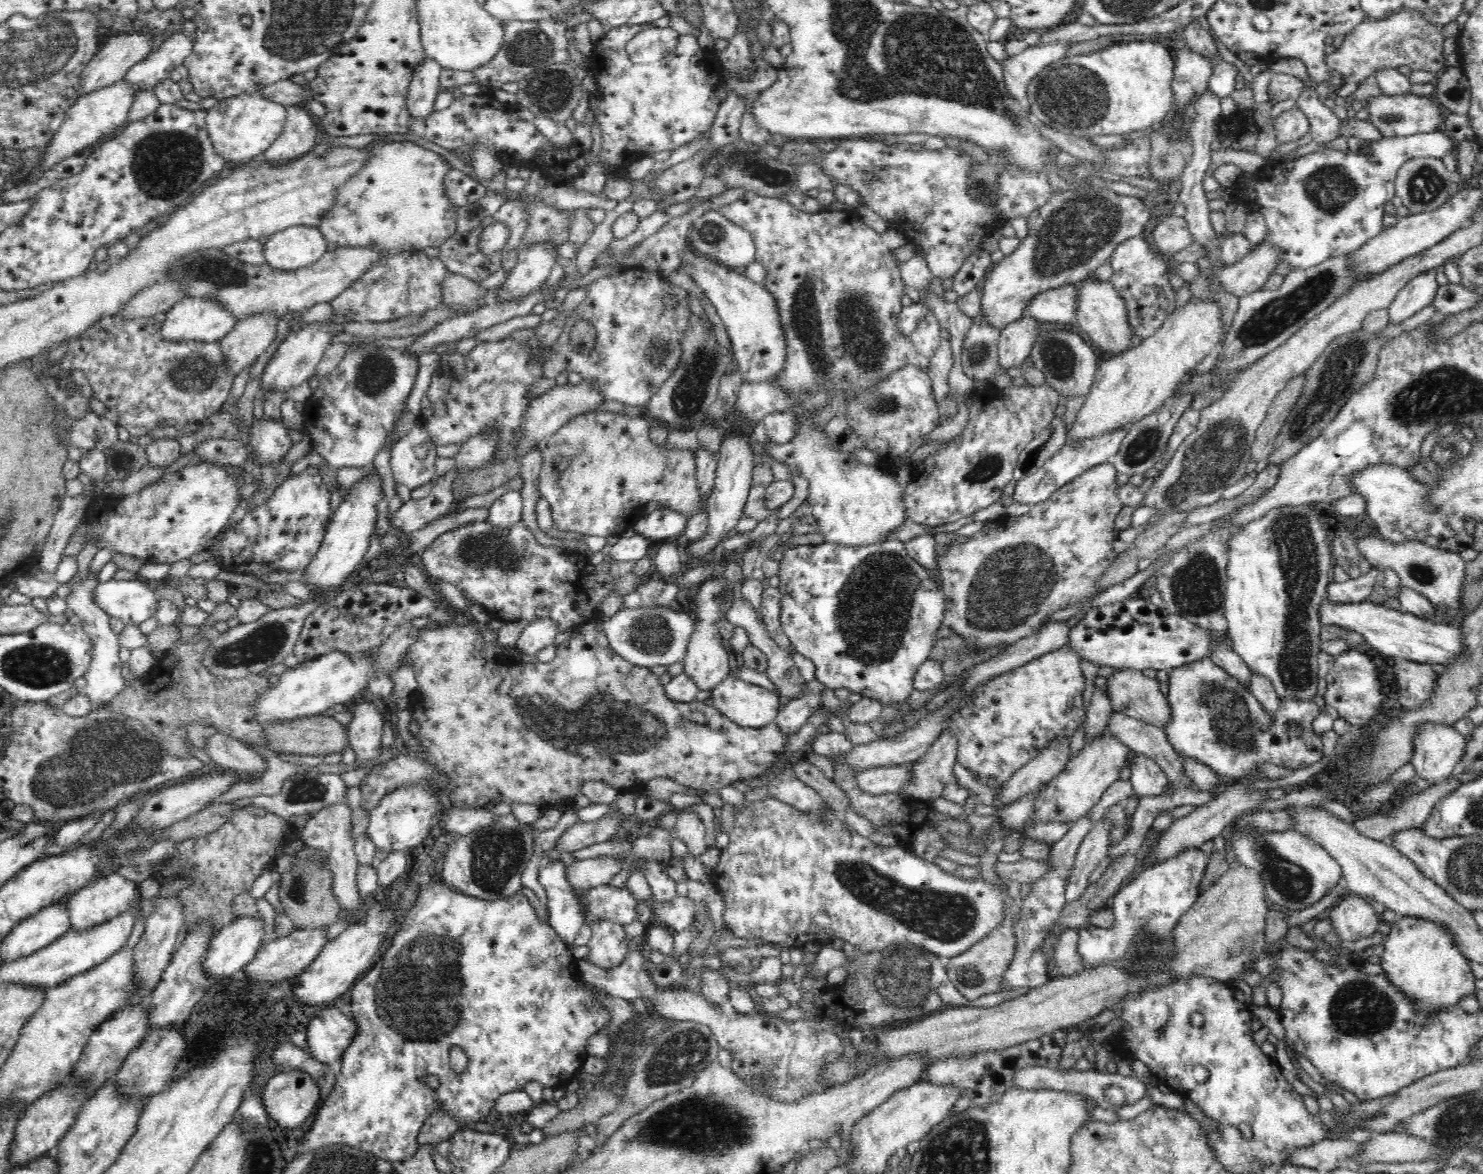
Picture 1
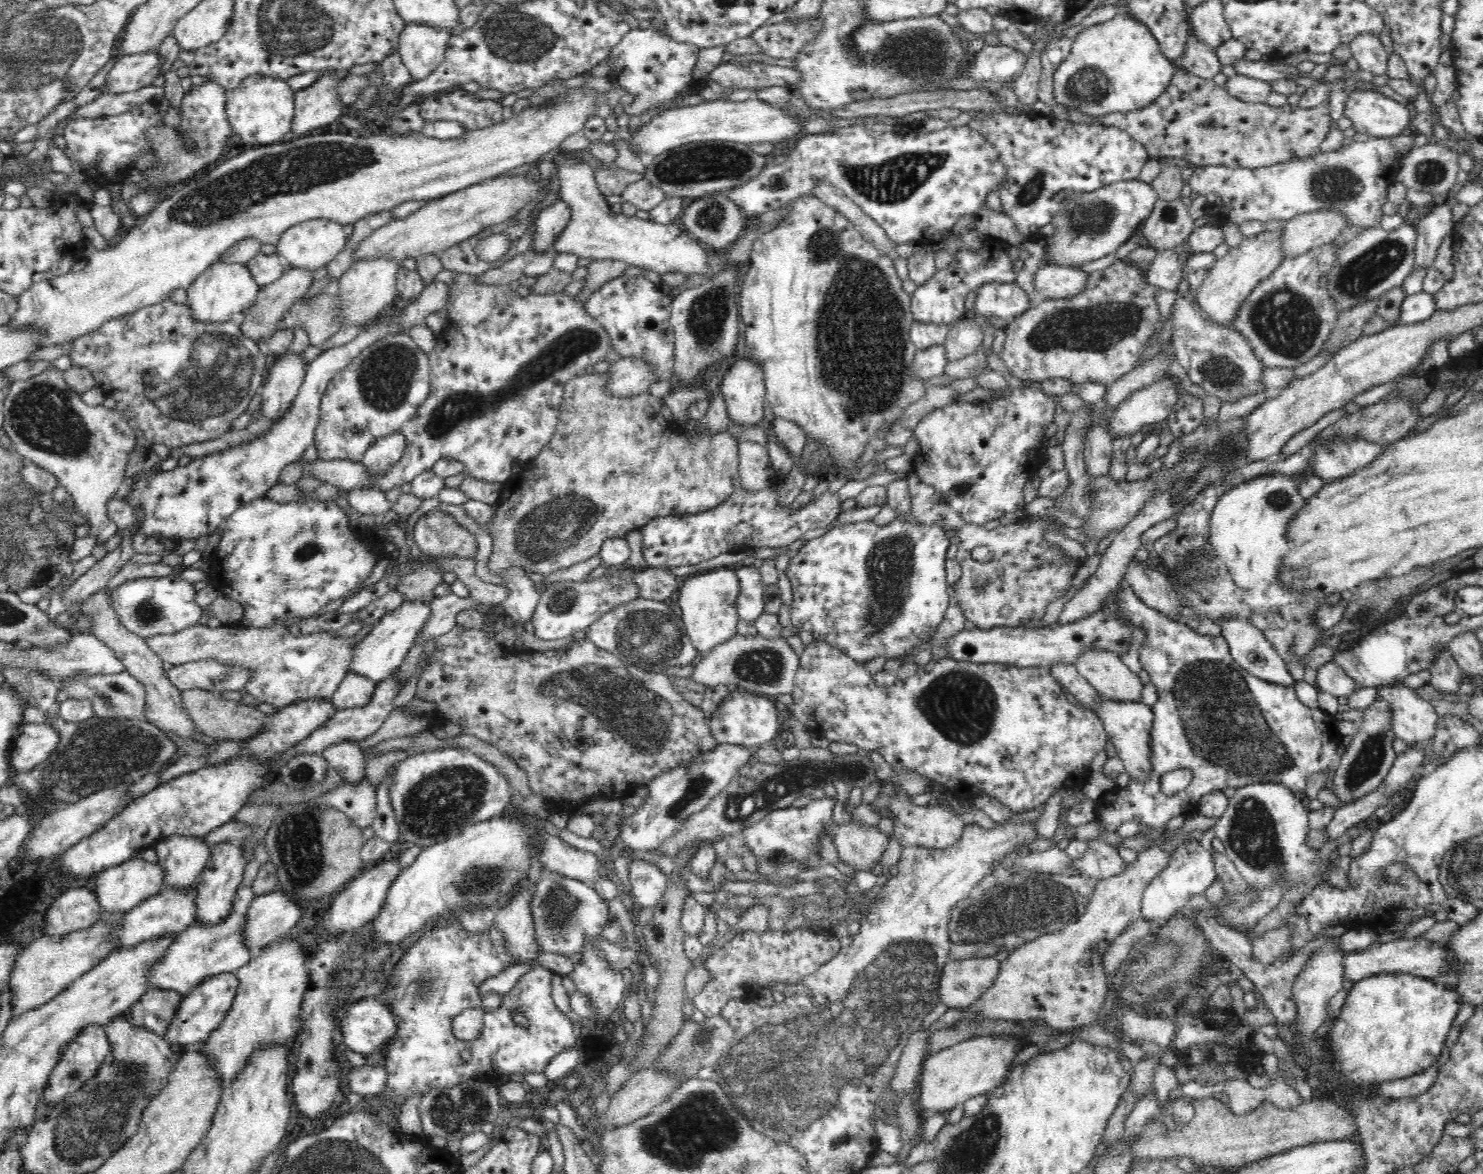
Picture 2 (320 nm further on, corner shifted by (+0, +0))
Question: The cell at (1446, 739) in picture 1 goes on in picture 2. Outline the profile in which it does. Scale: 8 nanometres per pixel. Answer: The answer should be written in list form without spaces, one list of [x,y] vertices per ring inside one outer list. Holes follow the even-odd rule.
[[[1397,682],[1396,686],[1392,684],[1378,687],[1377,699],[1385,700],[1390,705],[1391,729],[1399,740],[1406,742],[1409,746],[1425,746],[1425,749],[1429,749],[1435,738],[1439,717],[1430,701],[1418,697],[1414,690],[1415,688],[1403,686],[1402,683]]]

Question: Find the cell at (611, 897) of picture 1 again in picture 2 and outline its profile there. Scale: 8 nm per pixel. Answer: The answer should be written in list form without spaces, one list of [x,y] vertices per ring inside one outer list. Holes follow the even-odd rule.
[[[634,859],[629,863],[629,881],[637,904],[656,906],[667,889],[667,877],[650,861]]]

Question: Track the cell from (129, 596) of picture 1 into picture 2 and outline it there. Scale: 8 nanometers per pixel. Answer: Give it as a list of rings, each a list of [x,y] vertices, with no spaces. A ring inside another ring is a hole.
[[[180,568],[160,578],[137,578],[126,581],[111,592],[113,607],[120,622],[134,634],[144,638],[174,634],[198,624],[203,608],[196,603],[194,585],[180,575]]]

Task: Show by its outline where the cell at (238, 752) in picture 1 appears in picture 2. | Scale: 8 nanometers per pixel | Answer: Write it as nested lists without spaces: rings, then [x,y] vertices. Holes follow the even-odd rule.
[[[104,587],[88,597],[85,602],[82,601],[82,606],[78,607],[83,614],[94,618],[90,633],[96,635],[98,640],[111,648],[124,663],[126,670],[144,685],[144,689],[146,689],[146,710],[144,711],[146,711],[146,717],[150,719],[150,722],[166,732],[191,738],[192,734],[196,734],[197,728],[183,707],[181,690],[168,680],[167,671],[162,667],[162,658],[146,644],[146,639],[130,632],[120,622],[114,610],[111,596],[111,591]]]

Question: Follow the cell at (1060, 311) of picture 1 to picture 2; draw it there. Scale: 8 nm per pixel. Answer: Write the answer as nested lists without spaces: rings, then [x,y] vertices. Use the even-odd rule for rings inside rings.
[[[1016,282],[988,283],[976,290],[975,312],[1011,320],[1030,308],[1028,294]]]

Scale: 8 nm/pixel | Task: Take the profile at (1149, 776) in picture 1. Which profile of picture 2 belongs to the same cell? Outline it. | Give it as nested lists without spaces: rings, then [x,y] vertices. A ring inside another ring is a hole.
[[[1100,697],[1095,713],[1103,722],[1107,736],[1114,743],[1130,780],[1147,779],[1152,770],[1150,738],[1153,710],[1151,707],[1136,701],[1114,701],[1106,697]]]

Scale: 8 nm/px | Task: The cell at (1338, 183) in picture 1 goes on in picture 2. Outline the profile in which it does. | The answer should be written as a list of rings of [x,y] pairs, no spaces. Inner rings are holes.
[[[1414,133],[1400,134],[1390,142],[1387,138],[1374,138],[1366,142],[1354,141],[1350,145],[1342,145],[1332,152],[1318,153],[1303,159],[1294,159],[1280,164],[1272,164],[1262,168],[1228,168],[1227,166],[1197,166],[1189,178],[1193,195],[1206,196],[1206,214],[1215,216],[1220,221],[1224,216],[1230,216],[1230,222],[1242,224],[1244,221],[1293,219],[1297,214],[1314,212],[1319,208],[1336,209],[1346,215],[1346,226],[1363,226],[1367,228],[1378,227],[1382,218],[1380,206],[1387,201],[1388,182],[1392,162],[1398,157],[1408,154],[1412,145]]]

